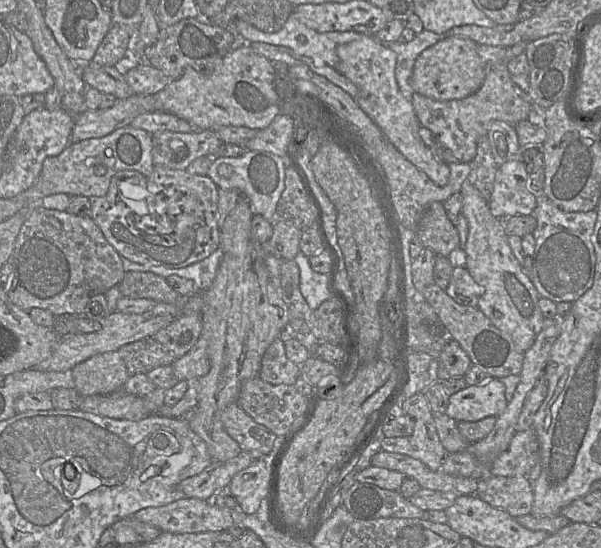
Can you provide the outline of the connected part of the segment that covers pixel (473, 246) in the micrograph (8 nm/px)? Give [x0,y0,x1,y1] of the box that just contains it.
[460,180,544,352]

